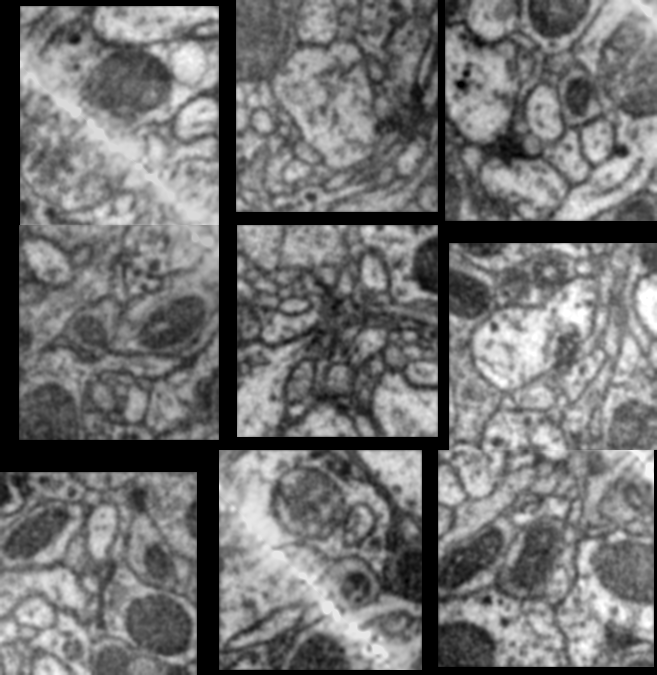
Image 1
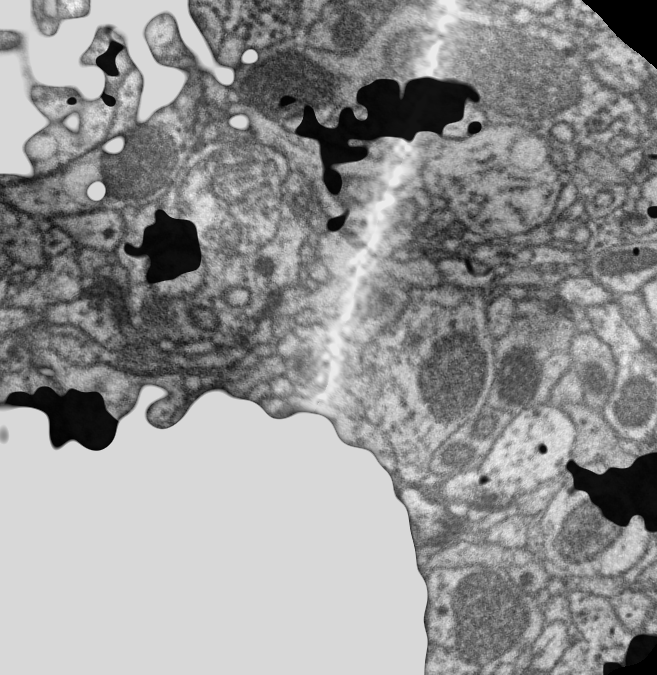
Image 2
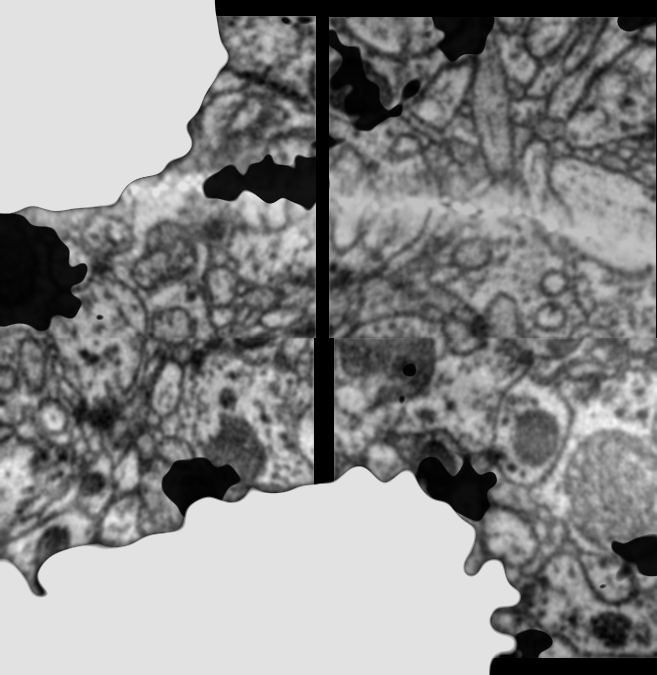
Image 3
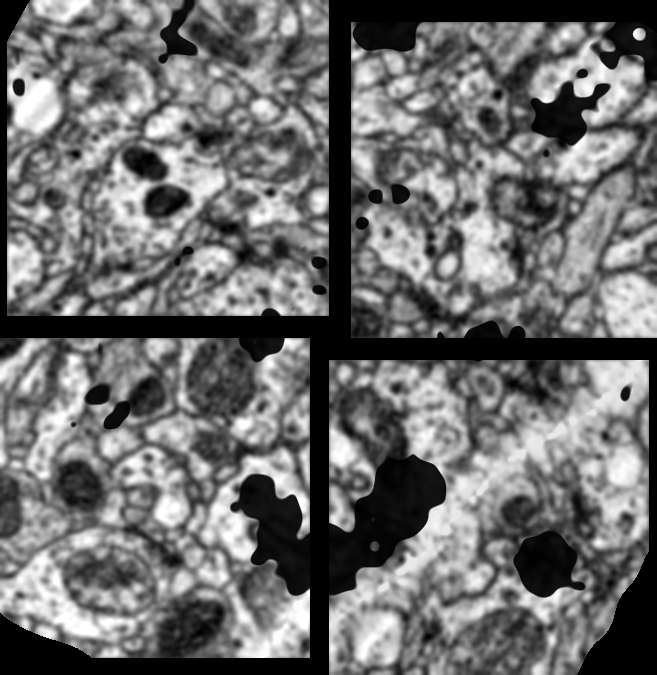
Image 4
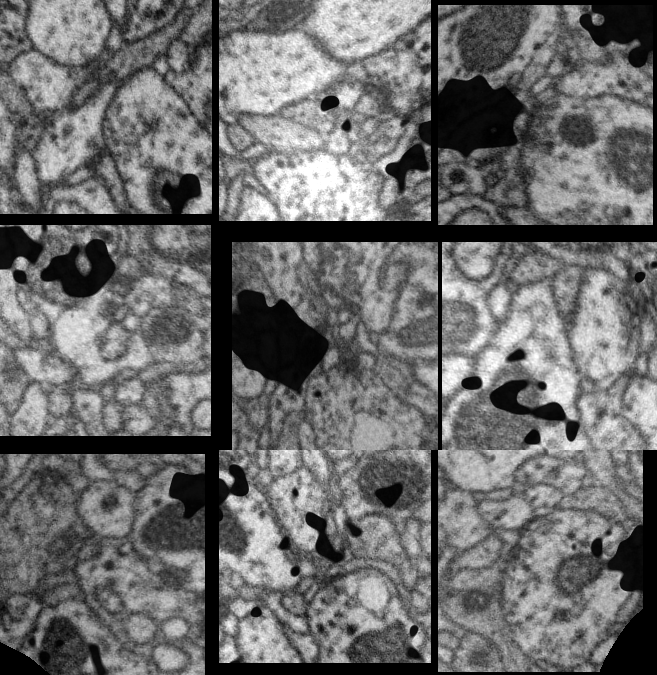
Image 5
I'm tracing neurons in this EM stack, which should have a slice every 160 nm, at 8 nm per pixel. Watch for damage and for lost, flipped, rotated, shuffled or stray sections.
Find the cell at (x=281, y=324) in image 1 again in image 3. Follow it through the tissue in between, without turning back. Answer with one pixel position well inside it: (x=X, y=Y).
(x=461, y=126)

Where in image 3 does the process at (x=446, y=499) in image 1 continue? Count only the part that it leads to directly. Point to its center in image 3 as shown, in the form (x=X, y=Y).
(x=221, y=289)

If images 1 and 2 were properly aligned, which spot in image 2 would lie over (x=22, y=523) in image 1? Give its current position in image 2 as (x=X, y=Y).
(x=656, y=248)

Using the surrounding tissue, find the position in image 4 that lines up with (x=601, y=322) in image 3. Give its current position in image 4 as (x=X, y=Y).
(x=578, y=478)

